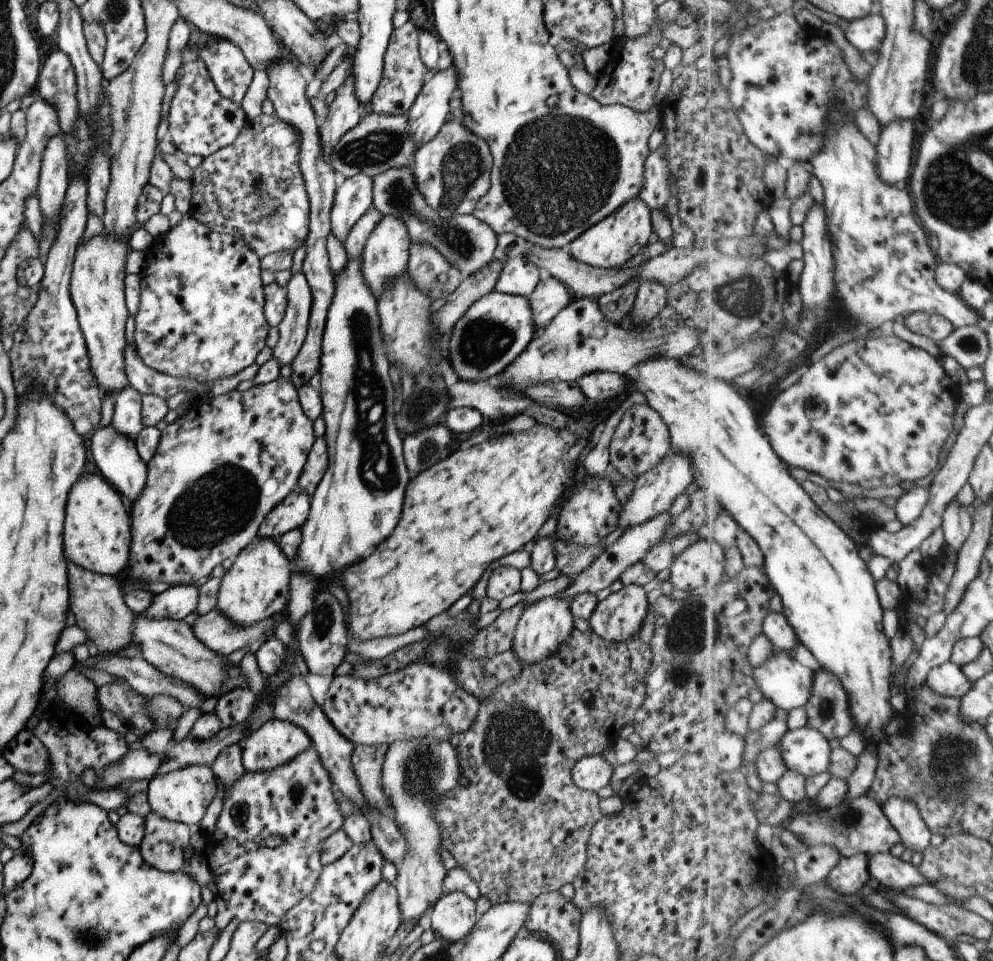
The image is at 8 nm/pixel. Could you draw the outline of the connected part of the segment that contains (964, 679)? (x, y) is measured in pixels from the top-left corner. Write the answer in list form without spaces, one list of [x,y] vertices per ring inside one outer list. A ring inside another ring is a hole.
[[[953,660],[944,666],[934,668],[930,672],[928,683],[934,692],[938,692],[942,696],[951,696],[963,700],[972,691],[974,685],[970,677],[966,676],[965,669]]]

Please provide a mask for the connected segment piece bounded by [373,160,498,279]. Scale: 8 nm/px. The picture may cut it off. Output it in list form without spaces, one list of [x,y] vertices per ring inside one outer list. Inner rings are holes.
[[[413,160],[406,168],[392,168],[392,170],[377,174],[373,178],[373,208],[382,214],[388,214],[402,220],[408,228],[408,232],[410,232],[411,242],[414,242],[414,244],[426,244],[428,242],[428,246],[436,248],[456,270],[460,270],[464,279],[476,274],[478,270],[482,270],[484,266],[488,266],[495,259],[494,250],[496,250],[496,244],[498,244],[497,234],[494,234],[494,230],[488,224],[471,214],[454,214],[448,220],[440,218],[439,212],[426,204],[426,200],[418,190],[417,184],[414,182],[414,174],[412,174],[412,164]]]

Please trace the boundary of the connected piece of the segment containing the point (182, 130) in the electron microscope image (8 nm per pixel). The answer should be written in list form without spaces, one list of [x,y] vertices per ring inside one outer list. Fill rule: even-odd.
[[[189,56],[184,59],[177,73],[176,93],[167,116],[169,122],[167,137],[176,150],[188,156],[206,157],[225,146],[230,146],[248,120],[244,109],[234,101],[224,98],[216,90],[201,58]]]

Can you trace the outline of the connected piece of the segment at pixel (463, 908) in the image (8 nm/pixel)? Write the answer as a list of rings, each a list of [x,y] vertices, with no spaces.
[[[445,892],[440,900],[432,907],[431,929],[435,938],[446,942],[458,942],[475,930],[477,914],[476,901],[468,898],[464,892]]]

